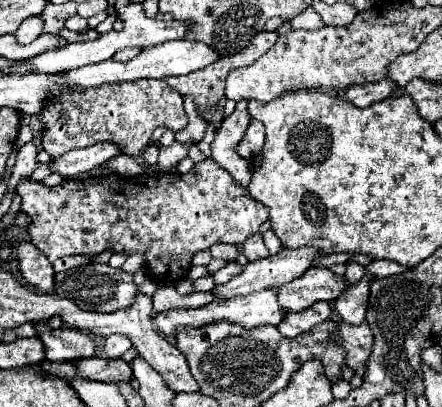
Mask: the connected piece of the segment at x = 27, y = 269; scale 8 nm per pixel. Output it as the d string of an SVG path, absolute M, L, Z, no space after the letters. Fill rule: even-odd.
M23 242L17 248L17 260L19 260L19 270L21 270L23 278L25 278L25 282L33 290L37 290L41 294L43 292L47 292L47 294L55 292L53 266L51 266L47 256L39 248L35 248L29 242Z

